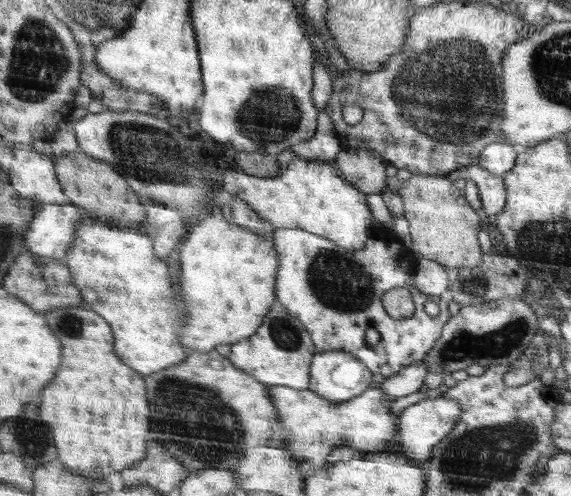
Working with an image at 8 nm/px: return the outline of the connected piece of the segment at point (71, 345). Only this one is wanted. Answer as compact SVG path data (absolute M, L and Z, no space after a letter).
M61 308L47 312L51 316L51 328L63 336L63 372L55 376L51 384L47 384L47 392L43 392L41 402L41 418L57 426L53 428L55 434L55 446L59 460L73 472L81 476L101 478L111 472L125 470L133 467L135 462L143 460L147 454L147 442L145 436L149 432L149 406L145 398L146 384L144 375L127 365L114 351L114 333L108 322L105 322L99 314L85 308Z

